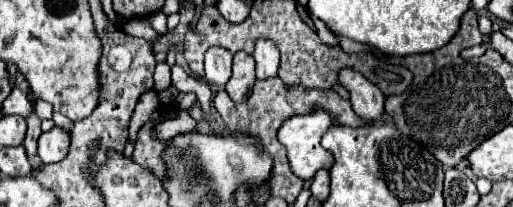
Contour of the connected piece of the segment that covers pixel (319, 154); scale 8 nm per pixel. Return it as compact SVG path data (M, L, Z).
M319 109L309 115L291 117L281 125L277 137L279 143L285 145L291 171L297 177L311 179L319 169L333 165L333 155L321 145L321 137L331 123L331 117Z

